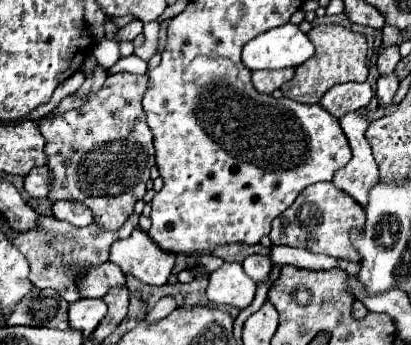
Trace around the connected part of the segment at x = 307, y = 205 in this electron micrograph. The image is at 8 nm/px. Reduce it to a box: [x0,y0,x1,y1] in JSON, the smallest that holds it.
[270,182,364,262]

